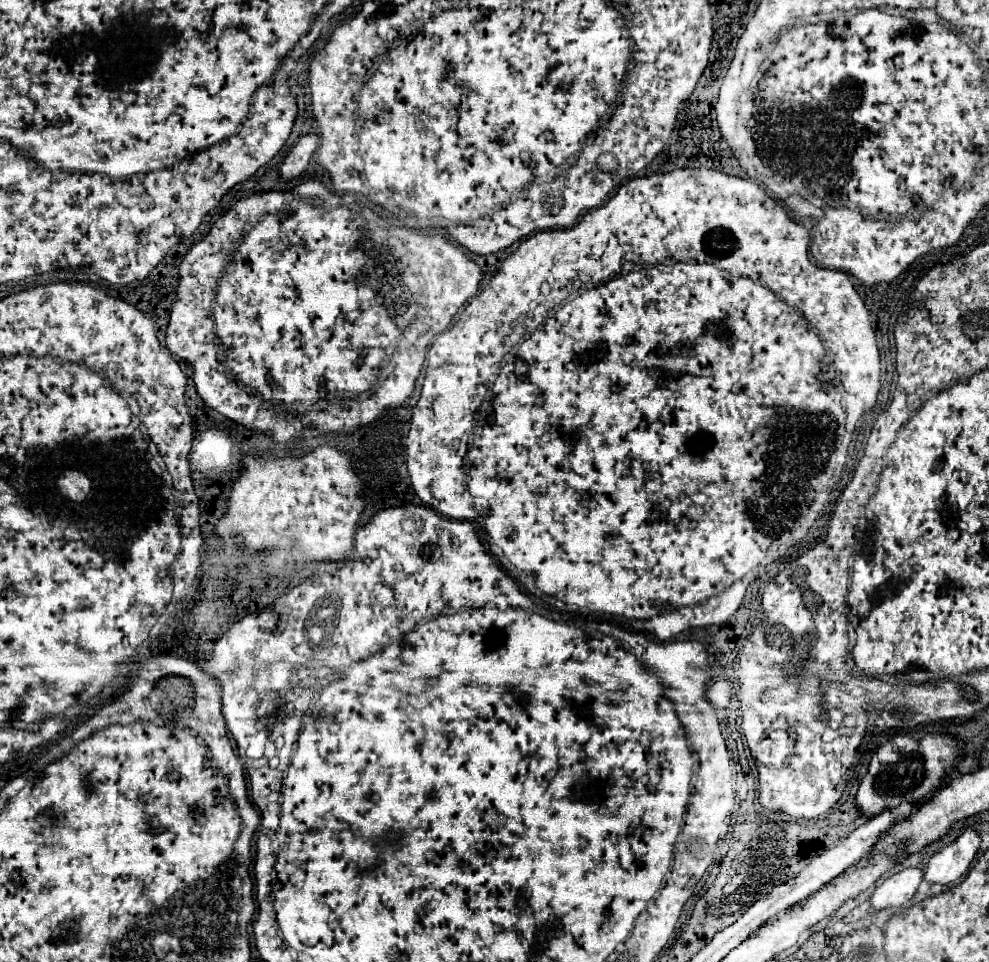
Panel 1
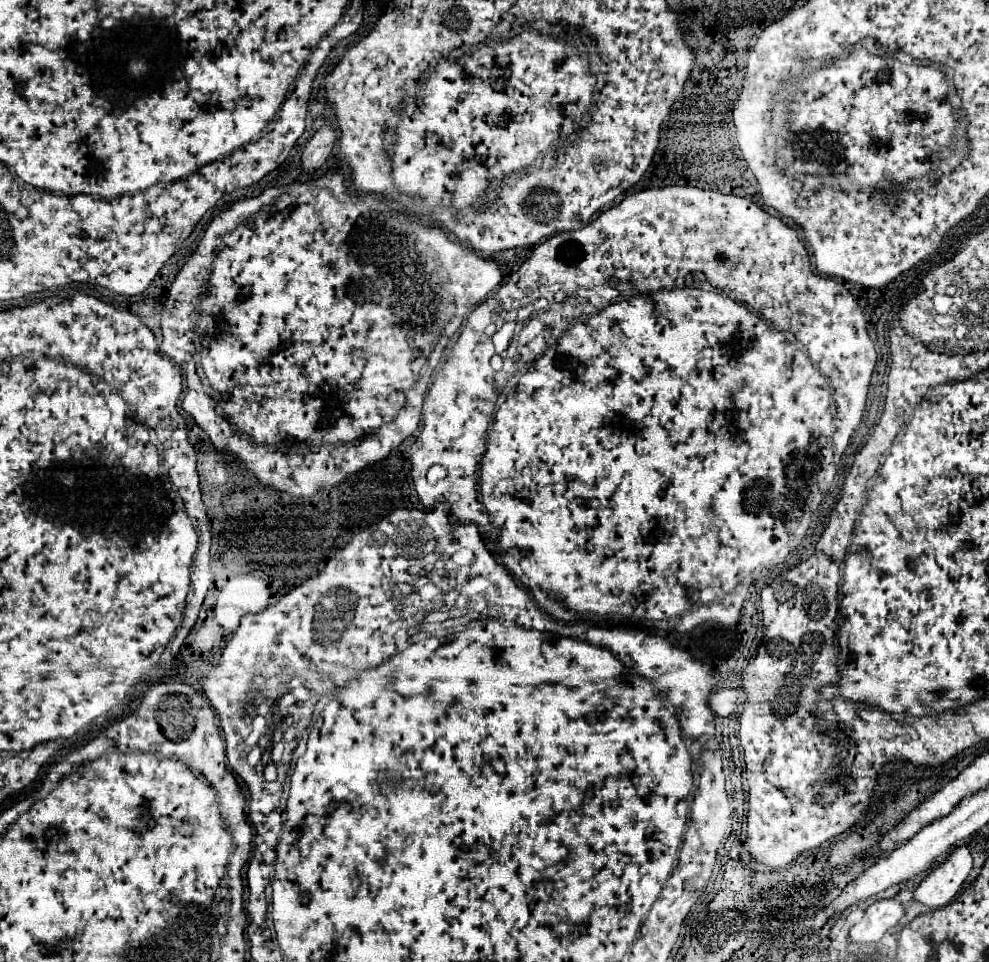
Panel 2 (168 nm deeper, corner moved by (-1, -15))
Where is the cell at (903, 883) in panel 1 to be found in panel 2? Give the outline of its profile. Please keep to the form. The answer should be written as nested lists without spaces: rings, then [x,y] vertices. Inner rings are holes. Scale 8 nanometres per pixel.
[[[877,899],[863,915],[863,919],[851,927],[849,939],[855,943],[879,941],[889,929],[893,929],[905,917],[905,907],[899,899]]]

